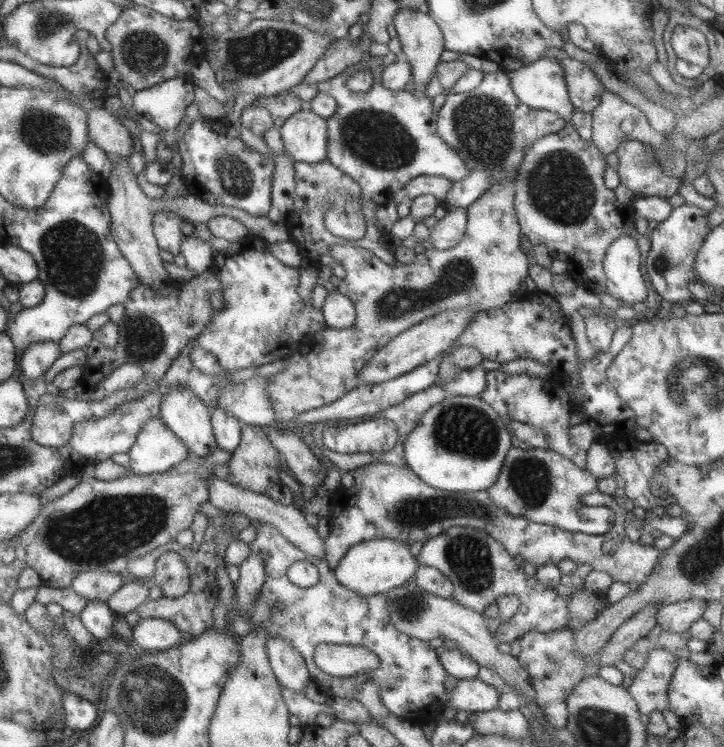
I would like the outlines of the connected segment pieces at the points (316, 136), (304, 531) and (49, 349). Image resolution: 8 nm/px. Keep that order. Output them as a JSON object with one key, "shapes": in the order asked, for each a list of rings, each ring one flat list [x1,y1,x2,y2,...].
{"shapes":[[[311,109,292,114,279,131,284,141,284,149,295,162,322,162,326,160,328,144,328,125]],[[216,476,209,479,208,498,210,504,213,504,222,511,240,513,254,521,258,520,259,522,266,522,266,524,276,526,294,546,310,556,326,560,326,544,324,544,324,539,320,537,316,527,310,526,307,523,305,513,300,508,298,502,284,505,274,501,268,495,258,494,258,492,252,492,252,490,232,485,229,481,220,480]],[[56,342,32,344,22,353,18,376,29,380,36,380,36,378,44,376,48,372,48,368,62,353,59,344]]]}

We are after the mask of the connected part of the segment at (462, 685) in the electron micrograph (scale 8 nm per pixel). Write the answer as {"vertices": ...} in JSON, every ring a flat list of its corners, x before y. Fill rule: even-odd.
{"vertices":[[478,676,473,679,459,679,458,685,449,693,449,706,467,713,487,712,498,708,499,696,496,688,484,683]]}

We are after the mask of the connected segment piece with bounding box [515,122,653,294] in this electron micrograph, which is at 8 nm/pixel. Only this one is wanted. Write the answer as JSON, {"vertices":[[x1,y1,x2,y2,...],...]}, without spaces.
{"vertices":[[566,122,562,130,552,132,536,140,526,148,524,160,520,162,519,176,516,181,515,212,521,227,522,235,526,235,533,246,542,244,550,250,553,259,564,261,568,267,567,274,574,279,576,285,586,286,594,292,607,292,607,279,603,270,603,259,610,244,620,236,630,236,638,240,638,249,642,250,642,274,646,276,644,260,646,259,646,246,651,250,651,229,647,236,639,234,636,230,635,220,629,220,631,209,617,202,616,194,612,189,606,188,604,175,608,167,606,157,594,145,592,140,580,138,576,127]]}

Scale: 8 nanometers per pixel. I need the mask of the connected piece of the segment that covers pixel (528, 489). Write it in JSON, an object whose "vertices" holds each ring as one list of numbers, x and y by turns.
{"vertices":[[512,447,507,452,498,481,490,489,490,500,504,508,514,516,524,516,538,524,550,524,570,532,583,532,586,534,601,535,608,532,613,525,612,511,587,507,582,503,582,496,597,490,597,482,593,475,586,469,578,468,572,460,550,449,518,448]]}

